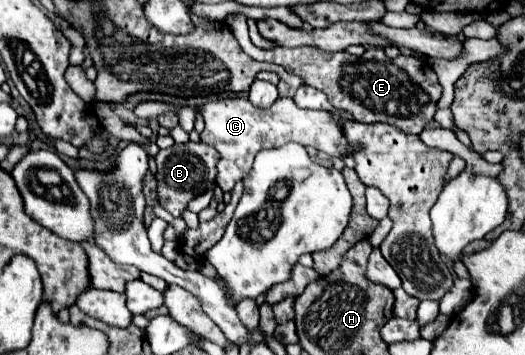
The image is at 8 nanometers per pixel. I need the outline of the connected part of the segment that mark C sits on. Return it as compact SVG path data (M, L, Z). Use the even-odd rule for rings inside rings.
M245 97L209 101L197 109L201 109L203 119L205 119L205 129L201 135L203 141L213 145L221 153L215 181L223 189L223 193L231 191L233 185L251 171L253 159L261 149L273 149L289 141L295 141L305 147L315 147L317 151L323 151L339 159L345 159L353 155L357 149L361 149L361 145L349 143L345 139L343 125L335 121L327 111L301 109L289 97L277 99L269 109L257 109Z

